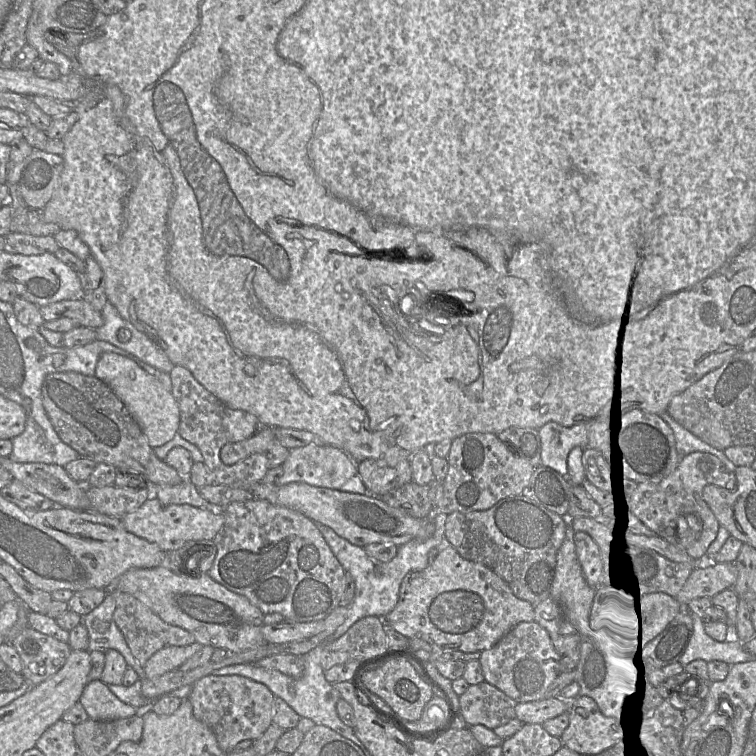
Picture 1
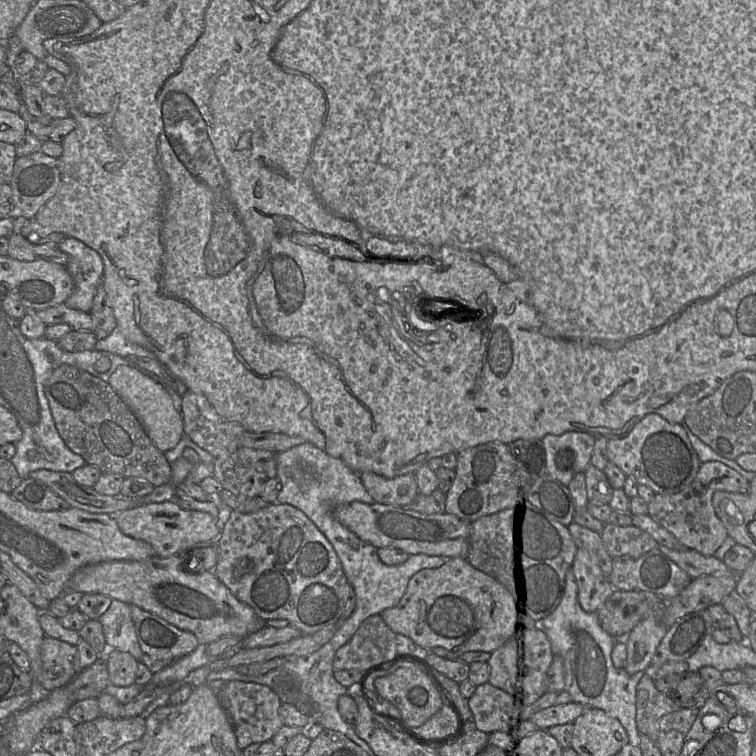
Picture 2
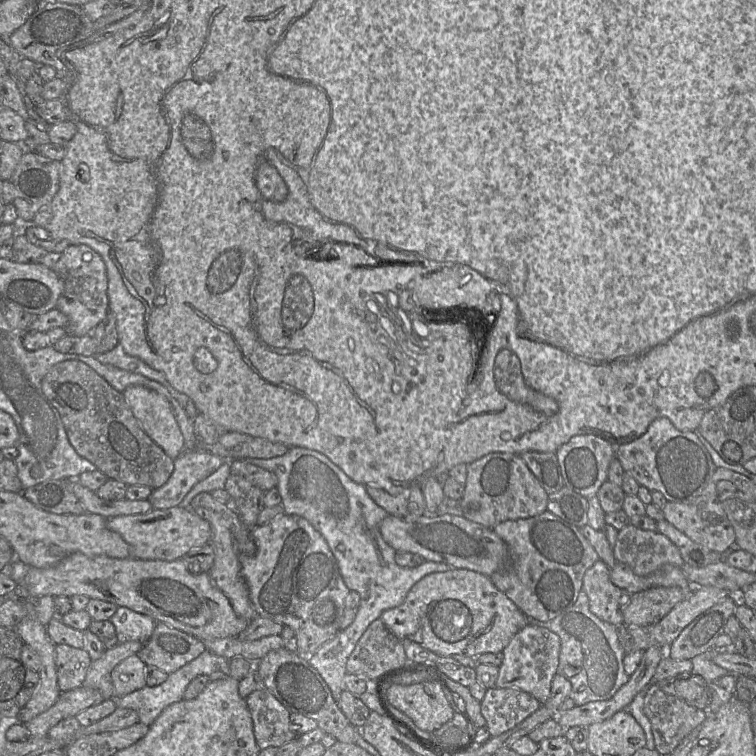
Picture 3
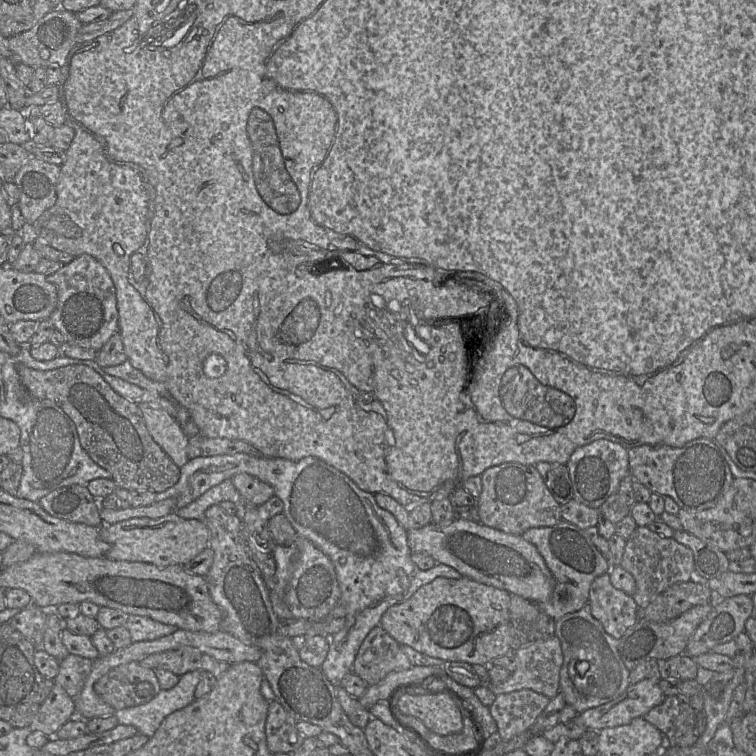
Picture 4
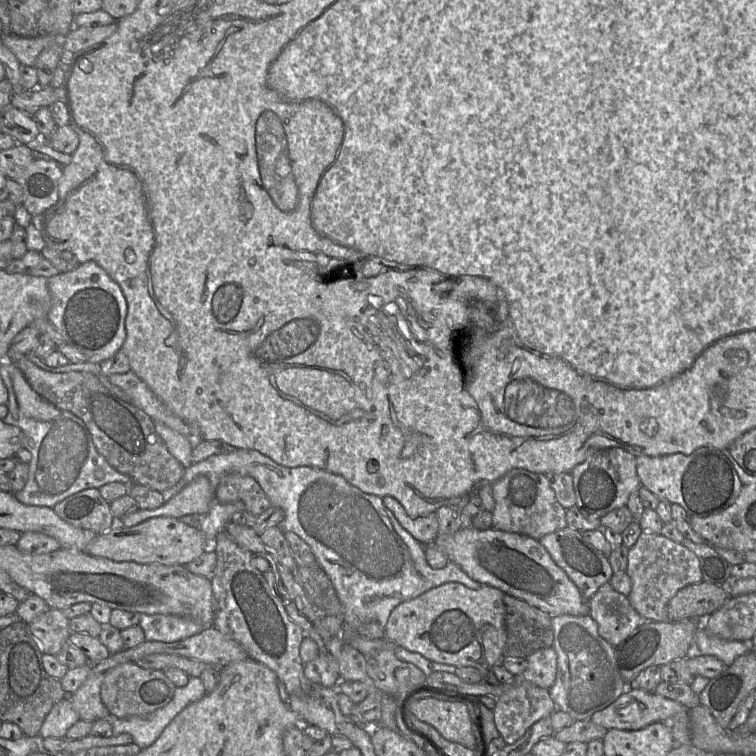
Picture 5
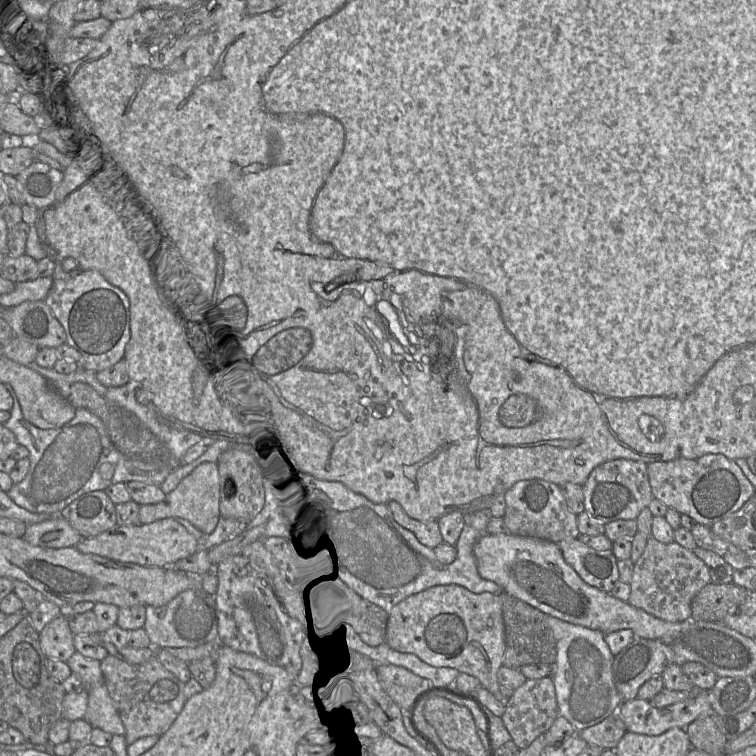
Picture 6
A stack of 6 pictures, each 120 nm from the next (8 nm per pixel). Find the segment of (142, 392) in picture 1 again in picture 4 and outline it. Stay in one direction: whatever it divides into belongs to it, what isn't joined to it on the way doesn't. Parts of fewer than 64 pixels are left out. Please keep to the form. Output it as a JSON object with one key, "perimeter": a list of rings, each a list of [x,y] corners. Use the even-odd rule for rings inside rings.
{"perimeter":[[[148,403],[137,404],[142,412],[146,427],[154,441],[171,460],[181,468],[188,460],[188,439],[180,424],[166,411]]]}

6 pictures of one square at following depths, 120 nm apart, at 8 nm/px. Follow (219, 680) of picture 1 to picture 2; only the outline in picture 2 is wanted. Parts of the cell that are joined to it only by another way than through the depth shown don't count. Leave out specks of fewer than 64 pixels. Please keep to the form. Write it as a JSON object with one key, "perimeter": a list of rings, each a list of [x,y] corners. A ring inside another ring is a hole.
{"perimeter":[[[231,680],[217,685],[217,694],[232,723],[241,750],[252,743],[271,741],[284,725],[279,714],[282,702],[275,691],[266,685]]]}

